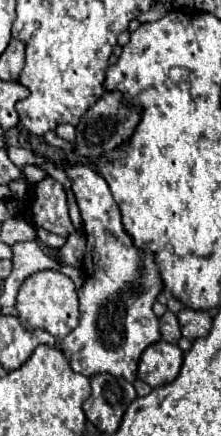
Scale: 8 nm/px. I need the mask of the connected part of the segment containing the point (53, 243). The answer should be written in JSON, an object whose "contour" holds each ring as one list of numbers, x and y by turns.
{"contour":[[37,229,37,237,51,249,59,249,63,243,65,243,65,237,55,237,51,233,45,233,43,229]]}

